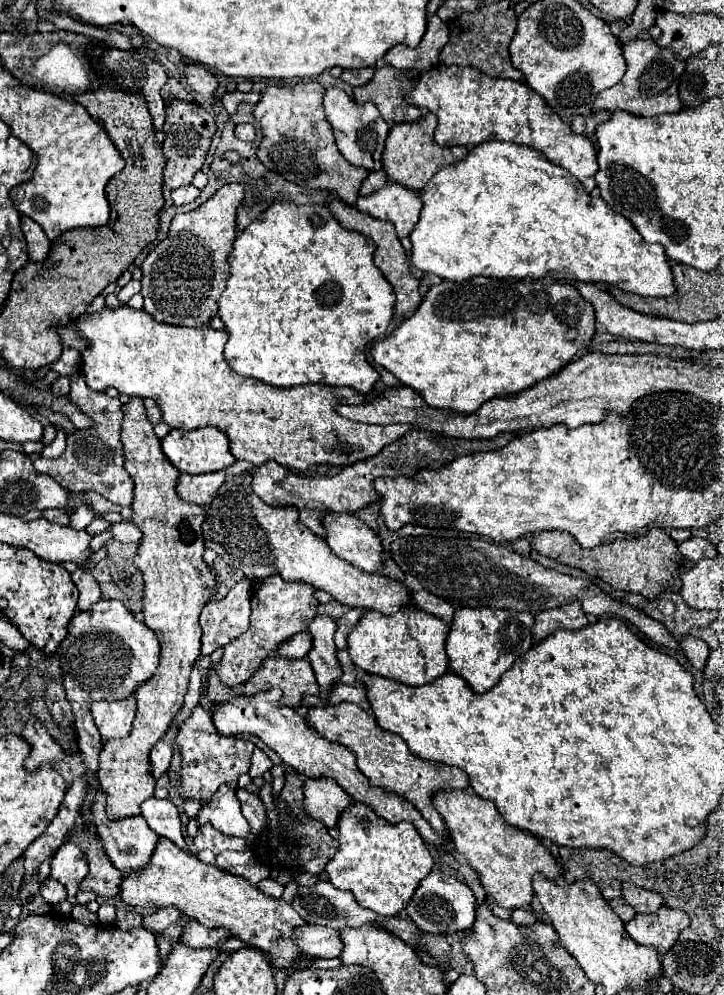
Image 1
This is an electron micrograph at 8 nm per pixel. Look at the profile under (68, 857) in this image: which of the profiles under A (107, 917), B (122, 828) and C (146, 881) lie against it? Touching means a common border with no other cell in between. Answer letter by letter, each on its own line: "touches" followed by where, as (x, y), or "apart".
A: apart
B: apart
C: apart

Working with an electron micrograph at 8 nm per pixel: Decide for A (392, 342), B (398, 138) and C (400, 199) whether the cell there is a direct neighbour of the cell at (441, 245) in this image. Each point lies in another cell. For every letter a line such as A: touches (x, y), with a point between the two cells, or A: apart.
A: touches (508, 278)
B: touches (441, 168)
C: touches (419, 214)

